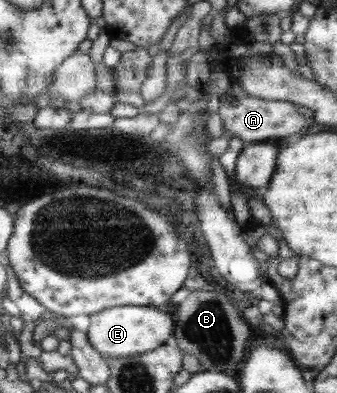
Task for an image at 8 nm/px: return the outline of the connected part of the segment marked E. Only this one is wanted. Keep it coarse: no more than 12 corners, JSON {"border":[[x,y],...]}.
{"border":[[126,305],[90,315],[87,339],[103,358],[173,340],[175,319]]}

